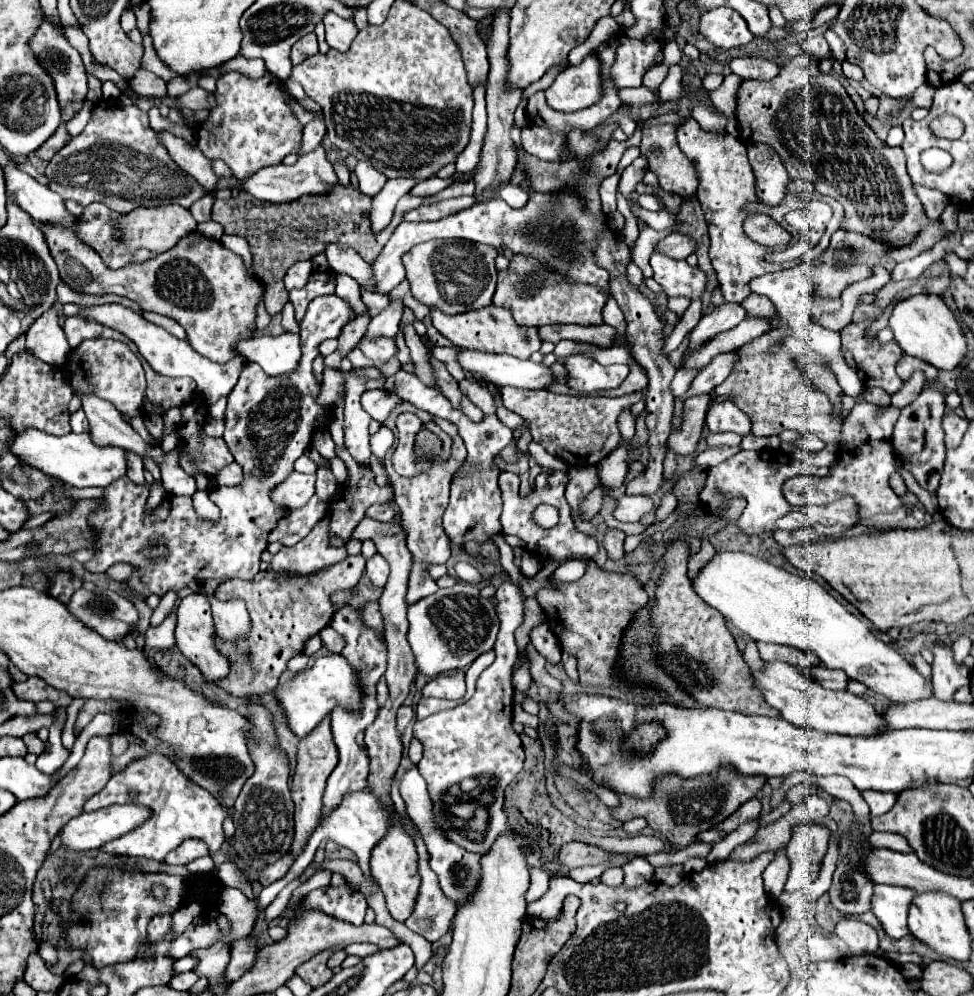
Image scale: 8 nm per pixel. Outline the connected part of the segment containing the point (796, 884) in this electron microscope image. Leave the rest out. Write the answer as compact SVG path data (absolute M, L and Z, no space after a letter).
M802 824L792 831L786 844L786 856L790 860L786 890L800 890L818 878L822 858L828 852L830 832L820 824Z

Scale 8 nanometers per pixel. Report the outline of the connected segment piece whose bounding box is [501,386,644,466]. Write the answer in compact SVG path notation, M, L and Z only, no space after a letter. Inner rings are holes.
M514 386L501 388L503 405L532 424L533 441L542 444L548 454L568 462L570 466L598 466L612 450L620 446L618 416L644 400L644 392L632 392L618 398L608 396L566 396L548 390L520 390Z

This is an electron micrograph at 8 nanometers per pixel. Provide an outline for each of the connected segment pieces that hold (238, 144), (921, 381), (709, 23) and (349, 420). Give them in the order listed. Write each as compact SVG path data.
M226 72L218 78L216 100L218 100L218 104L216 104L214 110L210 110L208 122L200 124L200 128L198 128L196 146L210 160L224 160L232 168L232 172L238 180L246 180L266 166L280 164L288 154L298 154L300 152L302 124L298 122L290 104L286 102L282 84L274 74L266 74L258 80L252 80L252 78L246 78L240 72Z
M915 372L908 382L904 382L904 386L892 396L892 402L896 404L896 408L904 408L906 404L910 404L926 385L924 374Z
M714 8L704 12L698 20L698 32L714 46L723 49L738 48L752 42L746 22L730 8Z
M353 371L346 374L344 446L358 464L366 464L372 456L370 444L368 444L368 424L370 424L372 418L360 406L361 395L365 390L367 380L367 376L355 375Z

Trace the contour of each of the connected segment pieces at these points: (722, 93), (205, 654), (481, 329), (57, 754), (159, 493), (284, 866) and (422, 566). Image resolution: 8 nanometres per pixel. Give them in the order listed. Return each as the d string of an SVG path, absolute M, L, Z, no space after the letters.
M726 76L722 86L716 88L714 92L710 92L710 104L722 112L722 116L728 118L726 124L726 132L732 134L734 138L738 138L738 120L736 120L736 94L738 94L738 86L740 86L742 78L740 76Z
M192 594L180 600L178 604L178 624L176 624L176 646L178 650L204 674L206 682L214 684L218 678L228 676L230 664L224 656L214 646L214 626L212 626L212 616L210 616L210 604L204 596Z
M494 304L482 310L474 310L474 312L466 312L458 316L446 316L438 312L438 308L432 308L430 316L432 316L432 324L436 326L436 330L442 336L446 336L454 346L474 348L478 352L488 352L488 354L510 354L520 360L528 360L530 354L540 350L542 346L542 340L536 328L518 326L514 318L510 316L510 312L506 312L506 308L498 308Z
M56 708L54 716L56 716L56 720L50 728L50 738L48 738L50 750L46 754L38 756L38 760L36 760L36 768L46 774L54 774L70 756L70 752L60 742L60 734L62 734L62 728L66 722L66 708Z
M150 486L150 496L148 496L148 502L146 502L146 508L148 508L148 512L150 510L154 510L162 500L164 500L164 496L166 496L166 492L164 492L164 486Z
M288 852L284 858L280 858L278 862L274 862L274 864L268 864L262 872L260 872L260 878L258 878L258 882L262 884L262 886L270 886L272 882L276 882L276 880L280 880L280 878L284 878L286 876L286 872L292 868L292 864L294 864L294 854L292 852Z
M454 436L452 438L452 454L444 464L432 466L426 472L420 472L418 476L404 478L404 476L398 476L392 466L392 454L397 443L398 439L396 438L393 446L385 455L384 466L386 466L386 472L388 472L390 482L394 486L394 492L396 492L396 504L398 504L398 508L402 512L402 524L404 524L406 534L408 534L408 550L412 552L412 570L410 570L410 576L408 576L408 594L406 594L406 604L410 606L416 600L422 600L428 594L434 594L438 590L436 582L430 578L426 568L430 564L446 564L446 560L450 558L450 544L446 540L444 528L442 528L442 514L444 514L444 510L448 506L452 476L456 474L458 466L464 462L466 448L464 448L462 438Z

